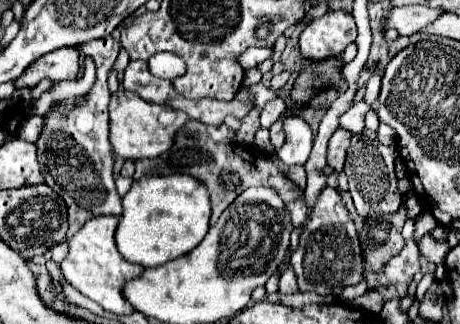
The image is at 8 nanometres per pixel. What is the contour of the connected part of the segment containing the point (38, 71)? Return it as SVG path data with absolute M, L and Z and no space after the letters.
M58 48L56 52L48 52L48 56L42 56L24 72L24 76L16 78L16 88L30 88L36 86L42 78L50 80L72 80L78 72L78 60L80 50L78 48Z

